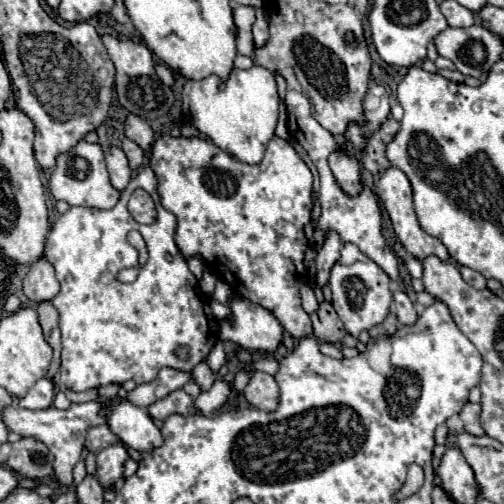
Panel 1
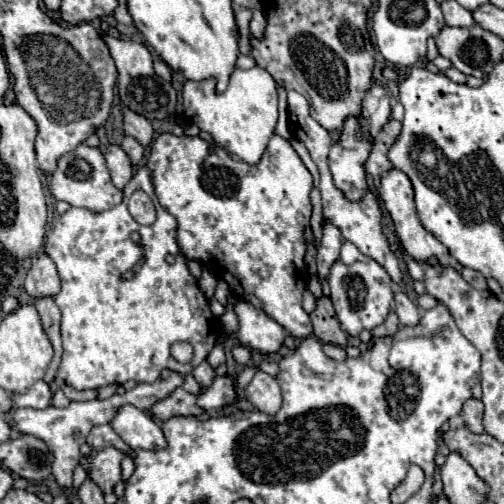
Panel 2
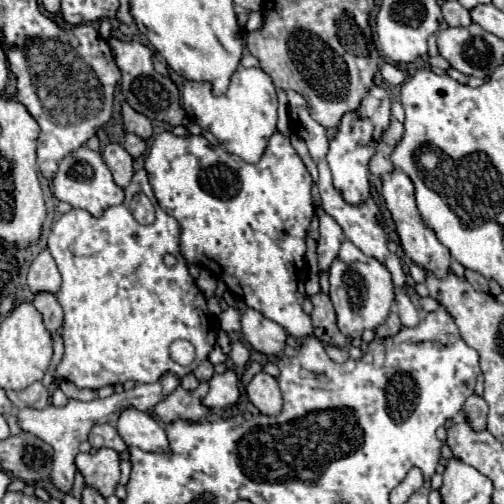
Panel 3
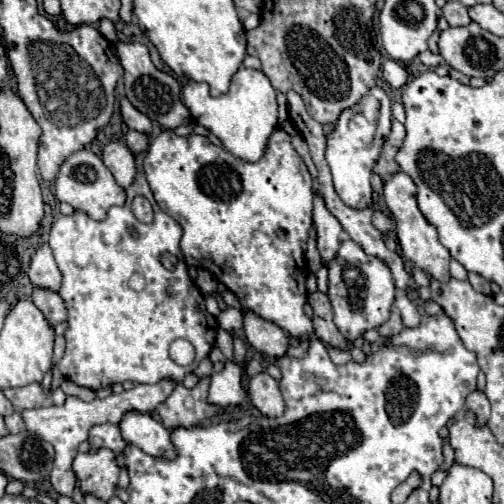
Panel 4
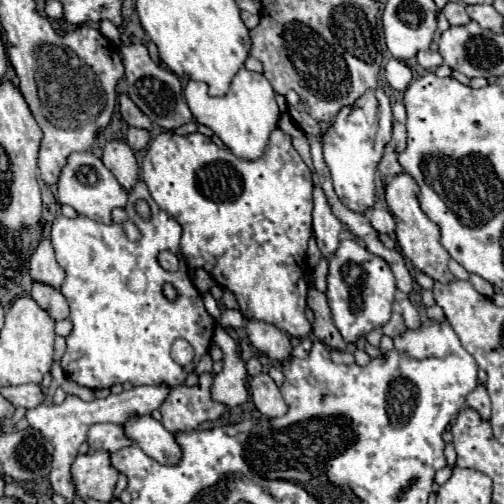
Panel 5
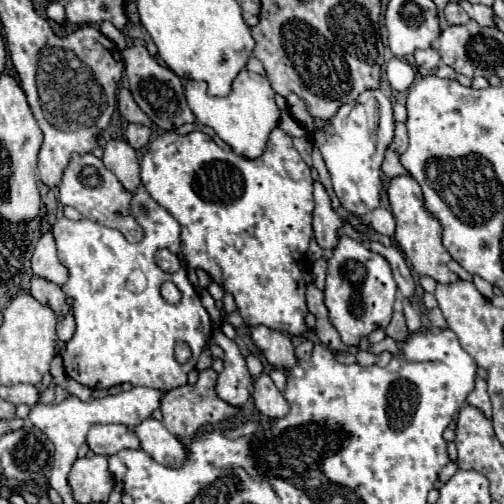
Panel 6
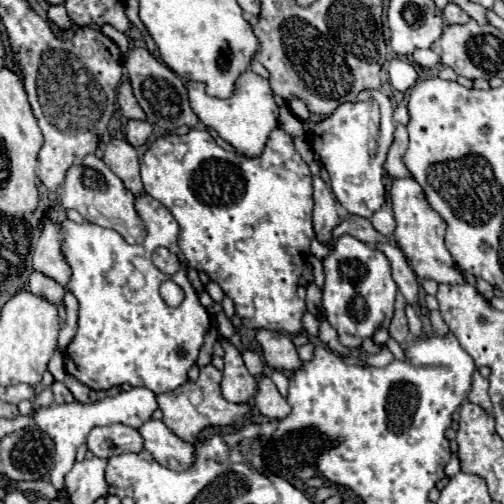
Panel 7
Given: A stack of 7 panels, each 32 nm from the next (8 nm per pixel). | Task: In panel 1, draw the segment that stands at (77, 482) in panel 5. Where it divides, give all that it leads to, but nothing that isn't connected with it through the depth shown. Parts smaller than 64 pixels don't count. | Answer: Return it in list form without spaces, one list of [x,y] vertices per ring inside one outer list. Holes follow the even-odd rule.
[[[122,442],[104,448],[96,456],[96,478],[102,486],[112,486],[124,474],[124,462],[128,460],[128,450]]]

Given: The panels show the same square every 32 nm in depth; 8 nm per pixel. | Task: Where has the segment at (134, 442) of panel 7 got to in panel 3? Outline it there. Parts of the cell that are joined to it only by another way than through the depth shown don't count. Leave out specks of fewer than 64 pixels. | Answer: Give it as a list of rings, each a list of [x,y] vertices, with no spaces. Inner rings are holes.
[[[112,424],[94,426],[88,435],[88,442],[92,450],[100,450],[101,448],[116,448],[118,452],[126,452],[128,450],[126,442],[122,440]]]

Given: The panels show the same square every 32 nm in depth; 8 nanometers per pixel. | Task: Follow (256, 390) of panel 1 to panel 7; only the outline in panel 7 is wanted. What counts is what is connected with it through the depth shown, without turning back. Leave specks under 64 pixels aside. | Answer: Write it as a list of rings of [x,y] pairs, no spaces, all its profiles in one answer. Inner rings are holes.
[[[268,376],[258,378],[258,392],[256,392],[254,400],[256,400],[256,408],[272,420],[280,420],[280,418],[288,416],[288,412],[290,412],[286,398],[280,396],[278,388],[274,386],[274,382]]]

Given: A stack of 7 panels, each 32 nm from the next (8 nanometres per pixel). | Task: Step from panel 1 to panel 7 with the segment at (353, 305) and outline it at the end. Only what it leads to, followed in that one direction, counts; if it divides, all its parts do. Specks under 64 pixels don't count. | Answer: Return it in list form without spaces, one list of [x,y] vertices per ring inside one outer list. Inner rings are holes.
[[[344,234],[336,240],[332,252],[324,258],[324,274],[324,312],[328,322],[336,328],[344,346],[358,348],[364,338],[372,336],[378,328],[386,328],[390,324],[398,288],[392,280],[388,258],[382,252]]]

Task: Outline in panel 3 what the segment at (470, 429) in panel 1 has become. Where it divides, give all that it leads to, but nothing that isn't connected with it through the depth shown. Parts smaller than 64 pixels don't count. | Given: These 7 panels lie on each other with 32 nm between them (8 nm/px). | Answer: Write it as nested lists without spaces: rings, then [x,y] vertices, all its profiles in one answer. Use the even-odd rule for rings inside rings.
[[[472,394],[466,402],[464,402],[464,418],[468,420],[468,424],[472,426],[472,430],[480,432],[484,430],[484,416],[488,412],[488,406],[484,404],[484,398]]]

